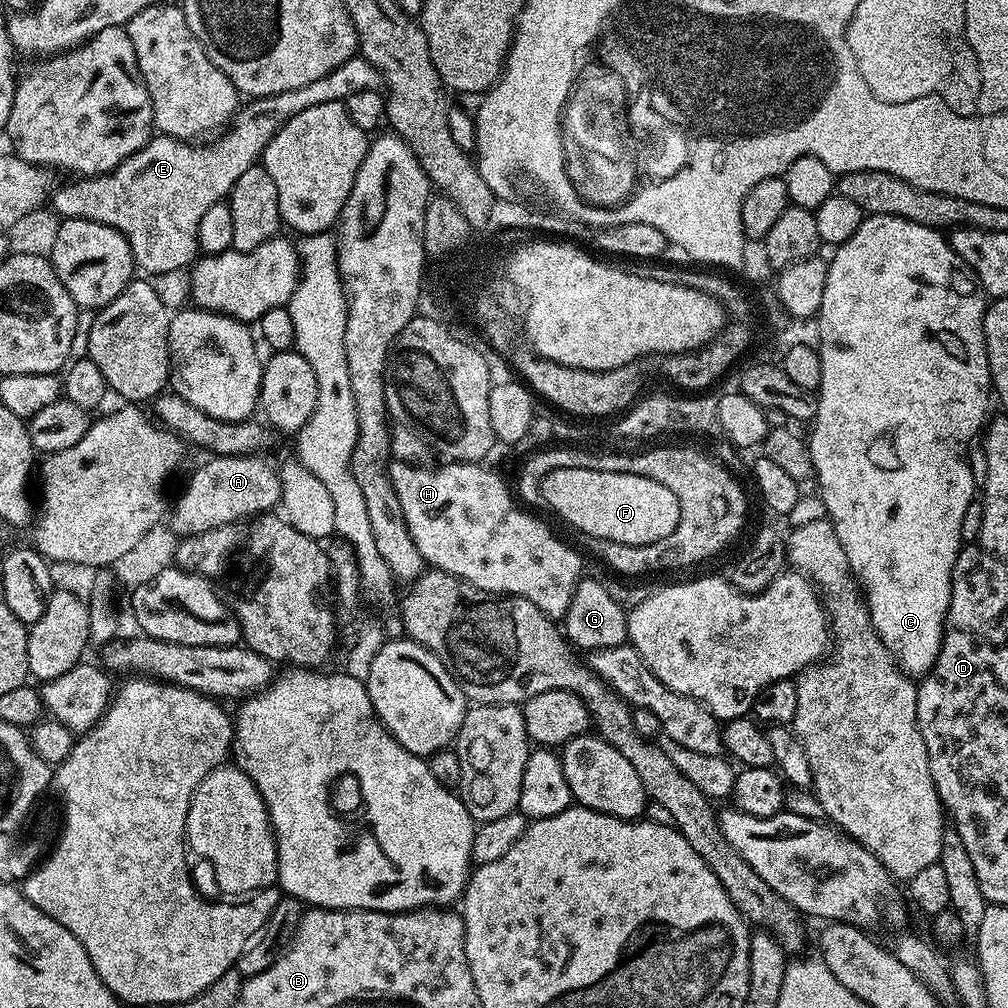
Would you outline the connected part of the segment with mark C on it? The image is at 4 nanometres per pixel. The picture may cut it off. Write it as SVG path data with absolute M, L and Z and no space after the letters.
M865 215L862 226L858 226L858 230L854 230L854 234L850 234L850 238L833 251L836 253L828 260L826 294L818 313L818 351L822 362L822 382L816 398L812 436L808 440L814 467L814 484L820 487L817 488L818 494L828 511L827 519L831 520L838 534L838 542L842 542L846 550L846 562L850 562L850 570L860 581L870 618L874 622L874 630L891 650L892 657L901 670L913 678L923 678L932 671L942 646L944 623L952 597L952 571L962 547L962 518L966 518L966 506L970 506L978 492L978 476L977 473L976 476L972 473L968 447L985 427L986 417L989 415L988 396L990 400L990 393L993 391L988 351L984 345L985 294L966 262L962 262L951 243L940 236L943 235L937 229L918 226L918 222L910 222L906 218Z

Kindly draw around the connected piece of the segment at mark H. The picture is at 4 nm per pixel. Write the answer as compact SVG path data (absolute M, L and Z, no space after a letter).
M396 462L390 468L392 485L398 494L398 502L402 502L408 532L425 562L433 569L449 572L487 592L526 598L550 617L564 617L576 585L582 579L579 554L570 545L563 544L542 521L519 512L503 478L484 468L488 466L483 463L444 462L441 468L432 467Z

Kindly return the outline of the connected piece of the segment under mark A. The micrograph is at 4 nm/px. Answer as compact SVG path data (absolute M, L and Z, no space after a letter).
M249 454L246 456L212 456L211 458L205 459L205 462L201 468L196 468L192 472L192 477L188 480L188 485L184 488L184 493L176 500L176 505L171 505L170 516L172 512L172 526L170 526L171 531L176 534L177 537L183 538L187 536L192 536L196 534L202 534L203 531L210 530L214 527L224 527L227 524L236 524L237 522L243 522L247 516L252 516L251 518L259 517L261 514L268 514L273 511L279 505L280 502L280 468L278 464L268 457L268 454Z

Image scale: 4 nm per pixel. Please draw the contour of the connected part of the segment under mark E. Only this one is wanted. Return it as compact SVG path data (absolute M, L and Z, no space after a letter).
M354 55L338 70L330 70L330 74L310 82L310 86L298 86L298 90L286 90L277 96L252 98L237 111L231 125L219 133L211 142L189 142L175 140L173 136L163 134L153 135L142 150L130 154L112 172L105 176L85 176L73 179L73 184L57 187L50 197L50 208L57 212L57 217L73 220L82 218L90 222L102 222L114 230L118 230L126 238L132 251L135 267L149 277L164 276L167 272L176 272L179 268L187 269L197 259L198 225L210 206L221 203L232 191L234 182L246 174L246 170L257 167L258 161L264 155L264 147L274 138L274 134L294 114L302 114L310 106L322 106L326 102L343 102L350 98L350 94L359 94L362 90L380 92L382 81L380 72L366 62L362 55Z

